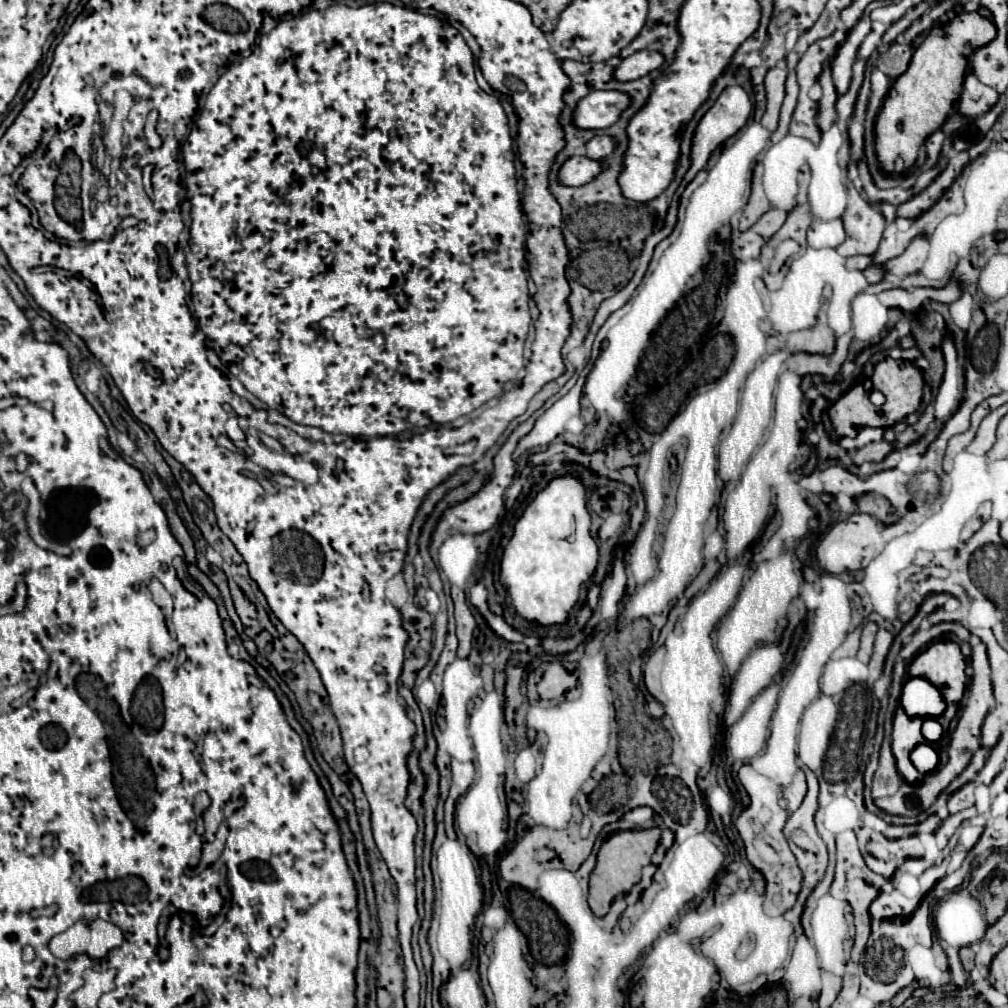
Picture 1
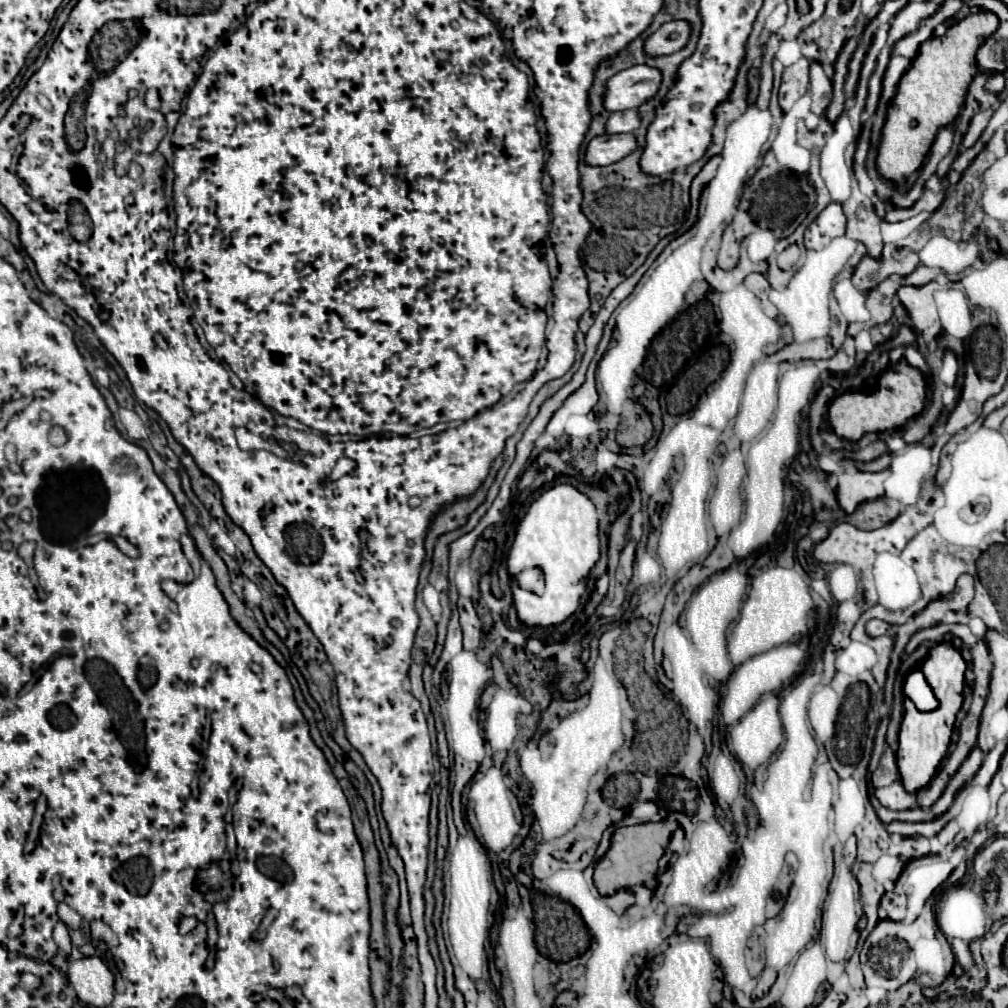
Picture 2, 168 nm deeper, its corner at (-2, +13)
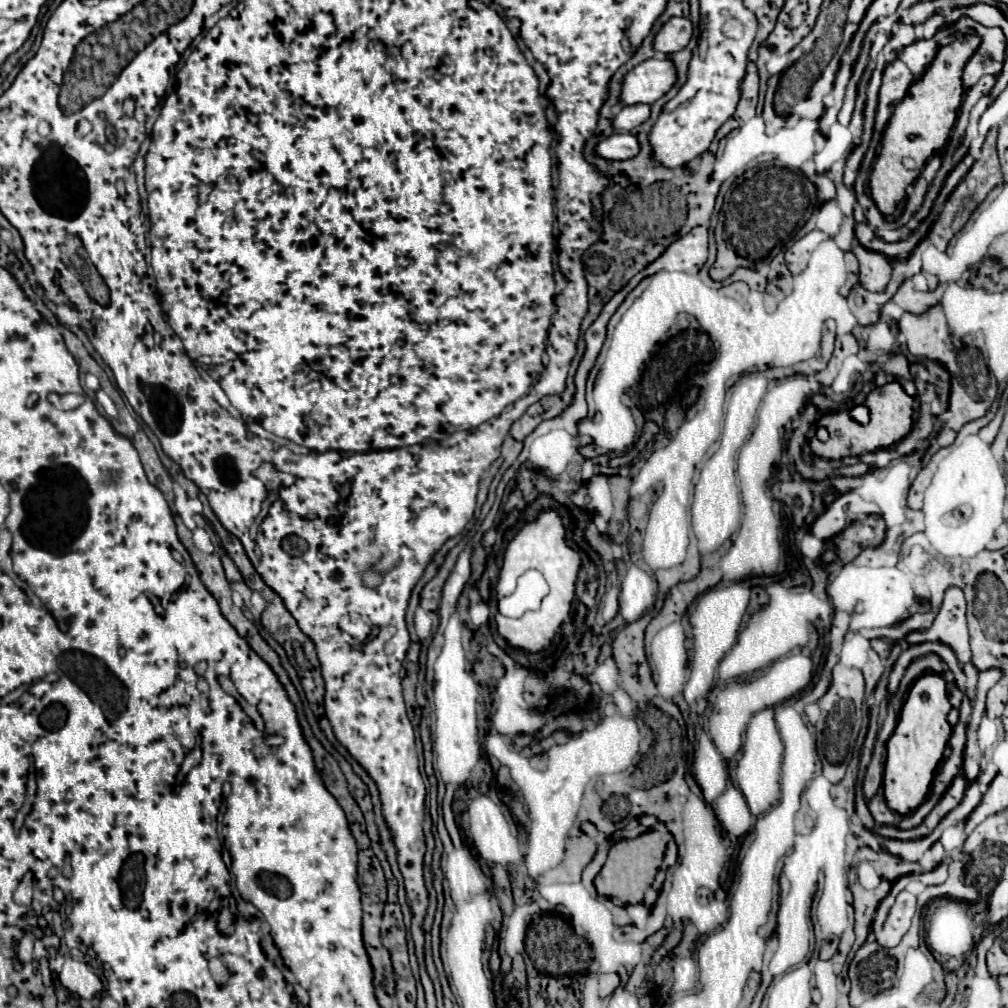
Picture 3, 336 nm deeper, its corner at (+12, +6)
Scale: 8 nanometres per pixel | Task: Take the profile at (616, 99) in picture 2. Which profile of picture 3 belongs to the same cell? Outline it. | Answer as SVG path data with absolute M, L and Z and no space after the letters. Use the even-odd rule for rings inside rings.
M648 59L628 71L622 79L620 105L654 103L676 81L676 69L668 59Z

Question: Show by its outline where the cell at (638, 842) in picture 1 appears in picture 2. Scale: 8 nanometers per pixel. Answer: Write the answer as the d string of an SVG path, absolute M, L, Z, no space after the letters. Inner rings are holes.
M668 820L662 822L650 822L650 824L638 824L638 826L624 826L618 828L612 836L610 850L606 856L596 864L594 870L594 882L602 896L610 896L620 888L634 888L640 884L646 884L654 880L658 874L658 860L662 858L670 836L674 834L674 824Z

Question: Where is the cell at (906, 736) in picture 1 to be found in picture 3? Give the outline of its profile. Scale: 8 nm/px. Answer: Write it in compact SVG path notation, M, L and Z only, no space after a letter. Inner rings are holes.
M926 673L918 677L910 687L908 697L900 709L898 725L892 737L888 739L888 759L884 769L884 799L892 811L906 815L924 801L934 771L938 767L938 761L942 759L950 737L950 725L946 721L950 709L952 705L948 701L946 681L942 679L942 675Z

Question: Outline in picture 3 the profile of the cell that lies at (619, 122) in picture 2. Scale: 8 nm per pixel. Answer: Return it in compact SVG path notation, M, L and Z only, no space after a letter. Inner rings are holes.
M638 103L638 105L622 107L620 113L614 115L612 127L614 127L614 131L632 131L640 123L644 123L648 117L650 117L650 105Z

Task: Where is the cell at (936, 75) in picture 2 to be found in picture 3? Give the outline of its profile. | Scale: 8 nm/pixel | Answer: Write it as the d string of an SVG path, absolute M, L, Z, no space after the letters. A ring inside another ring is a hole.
M970 33L970 35L964 35L956 41L952 41L950 45L940 47L936 57L932 59L932 63L922 73L922 77L918 77L910 85L904 99L896 105L896 109L884 129L880 155L870 173L872 199L884 215L892 215L896 203L906 195L906 187L918 177L924 163L944 147L948 133L954 127L954 121L958 117L958 107L962 105L964 65L970 59L970 55L978 49L980 41L982 39L976 33ZM906 157L916 161L916 169L906 169L902 165L902 161Z

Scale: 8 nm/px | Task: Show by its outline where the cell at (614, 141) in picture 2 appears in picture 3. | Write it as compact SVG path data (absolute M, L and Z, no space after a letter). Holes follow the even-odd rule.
M614 133L606 139L602 139L594 151L602 159L622 161L622 159L634 157L640 151L640 145L638 145L638 139L630 133Z

